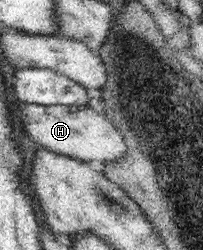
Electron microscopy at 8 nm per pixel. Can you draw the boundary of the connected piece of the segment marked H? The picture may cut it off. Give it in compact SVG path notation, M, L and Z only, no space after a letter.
M20 100L17 103L25 130L39 147L85 163L95 161L104 164L126 158L127 145L123 141L123 133L105 115L99 115L89 107L41 106Z

